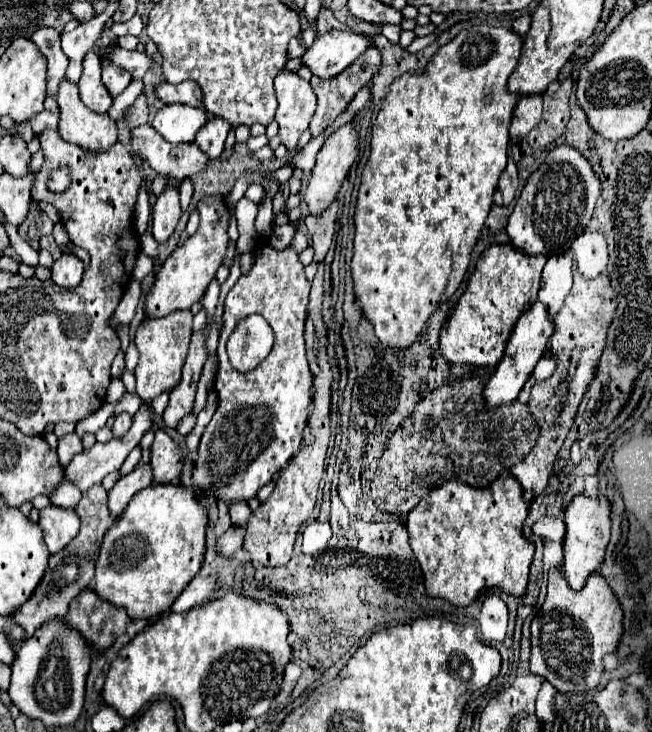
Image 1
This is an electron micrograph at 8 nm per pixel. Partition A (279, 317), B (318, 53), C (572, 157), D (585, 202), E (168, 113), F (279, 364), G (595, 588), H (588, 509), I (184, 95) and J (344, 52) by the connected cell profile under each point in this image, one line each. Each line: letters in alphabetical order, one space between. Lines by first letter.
A F
B J
C D
E
G
H
I

